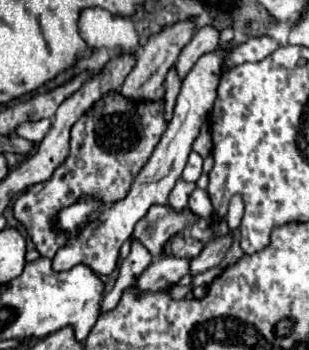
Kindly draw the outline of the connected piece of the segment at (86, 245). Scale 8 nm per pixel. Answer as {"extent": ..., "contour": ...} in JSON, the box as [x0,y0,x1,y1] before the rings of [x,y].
{"extent":[51,43,237,275],"contour":[[[229,43],[225,47],[219,45],[215,51],[209,51],[185,75],[183,85],[181,85],[181,93],[175,101],[173,117],[167,123],[167,129],[165,129],[161,141],[157,143],[151,159],[147,161],[147,165],[141,169],[135,183],[131,185],[131,191],[127,193],[127,197],[123,197],[123,199],[119,199],[111,205],[105,205],[97,213],[97,219],[95,219],[97,223],[95,223],[93,229],[91,229],[91,223],[89,223],[89,225],[85,225],[85,231],[69,237],[67,243],[57,251],[57,255],[51,261],[53,271],[69,271],[71,267],[75,267],[79,263],[85,263],[97,275],[109,275],[117,267],[119,247],[127,239],[131,239],[135,223],[147,213],[147,209],[153,203],[165,203],[173,185],[175,185],[175,181],[181,177],[181,171],[183,171],[183,167],[187,163],[187,157],[191,153],[191,145],[197,139],[201,125],[211,115],[215,95],[217,95],[217,85],[219,85],[219,79],[221,79],[221,73],[223,73],[223,55],[227,55],[227,51],[231,51],[231,47],[237,47],[237,43]]]}

